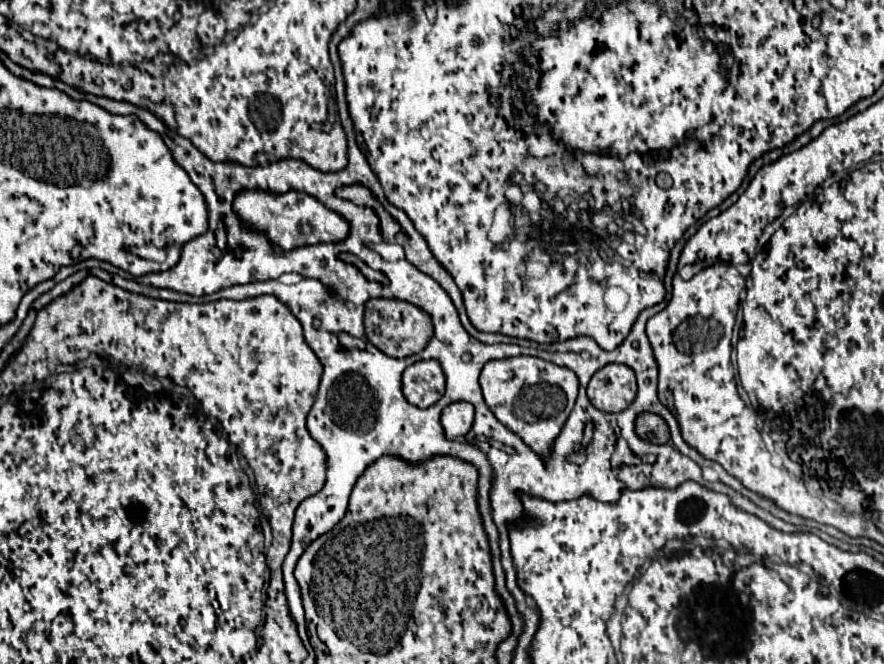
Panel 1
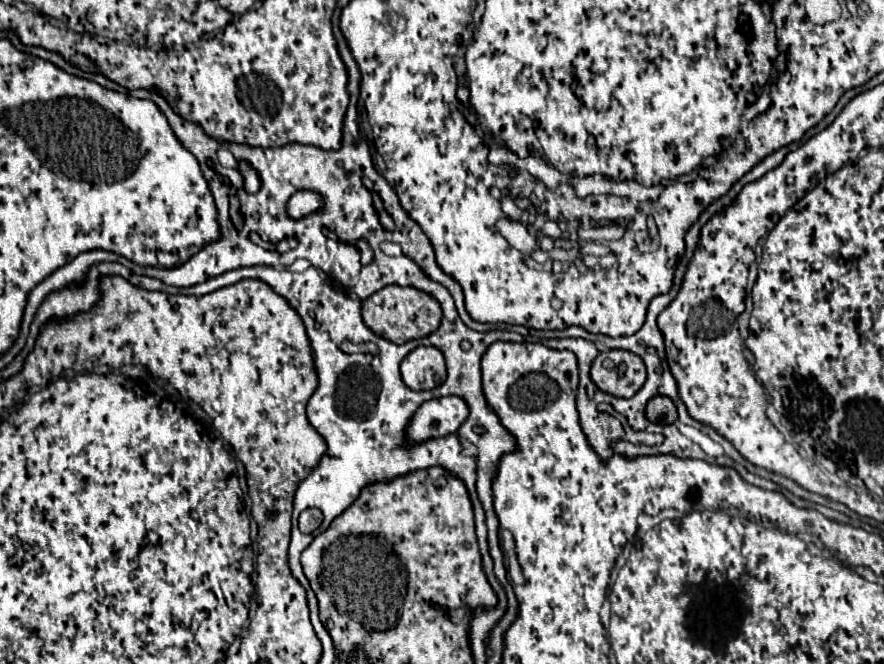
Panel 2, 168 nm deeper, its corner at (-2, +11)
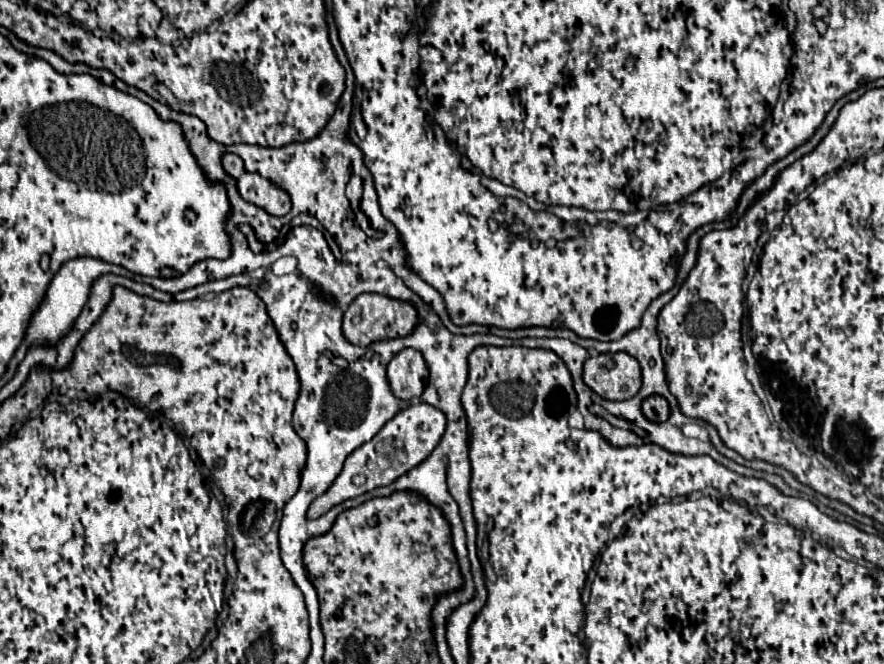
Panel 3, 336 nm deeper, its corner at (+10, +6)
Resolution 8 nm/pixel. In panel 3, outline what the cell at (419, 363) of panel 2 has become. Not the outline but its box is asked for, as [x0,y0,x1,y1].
[387,349,429,401]

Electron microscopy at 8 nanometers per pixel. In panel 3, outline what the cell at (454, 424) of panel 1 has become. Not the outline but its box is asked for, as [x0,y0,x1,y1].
[313,403,445,513]

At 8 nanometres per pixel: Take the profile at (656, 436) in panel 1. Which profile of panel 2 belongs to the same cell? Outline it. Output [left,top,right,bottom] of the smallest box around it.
[645,396,677,424]

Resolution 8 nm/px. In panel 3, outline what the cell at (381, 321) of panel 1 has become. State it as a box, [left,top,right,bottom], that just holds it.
[343,293,417,347]

